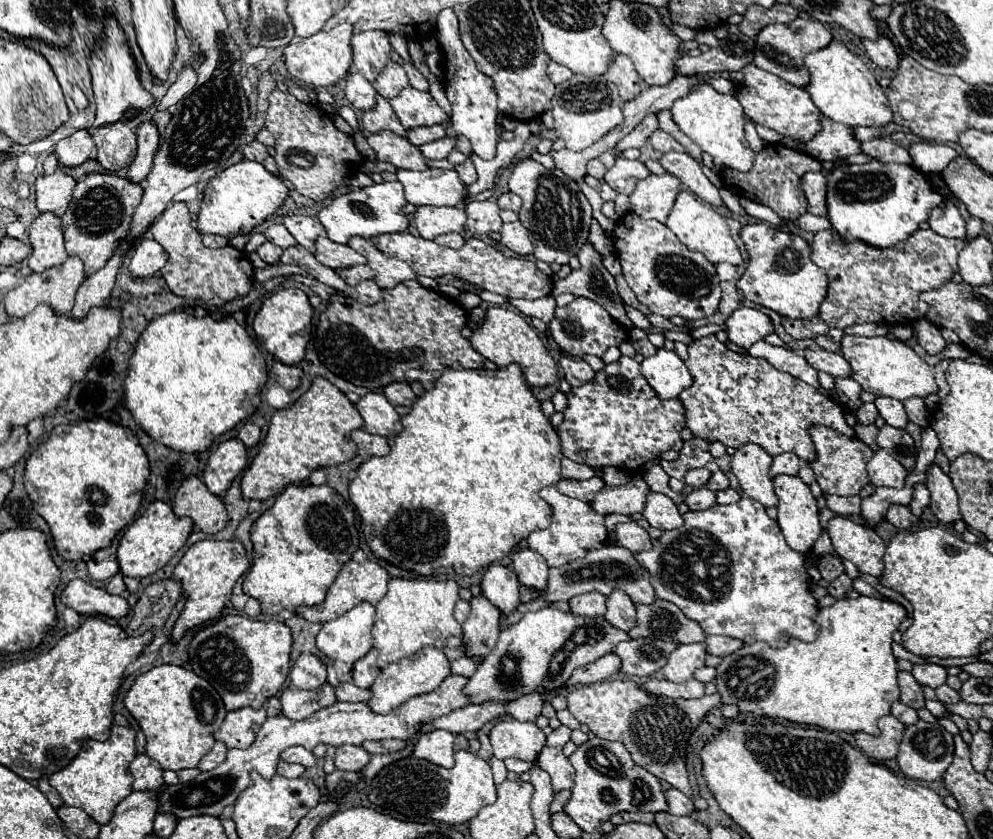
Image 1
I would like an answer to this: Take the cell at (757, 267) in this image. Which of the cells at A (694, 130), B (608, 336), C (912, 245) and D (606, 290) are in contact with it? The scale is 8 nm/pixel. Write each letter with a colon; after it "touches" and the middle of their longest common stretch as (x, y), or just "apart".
A: apart
B: apart
C: touches (826, 275)
D: apart

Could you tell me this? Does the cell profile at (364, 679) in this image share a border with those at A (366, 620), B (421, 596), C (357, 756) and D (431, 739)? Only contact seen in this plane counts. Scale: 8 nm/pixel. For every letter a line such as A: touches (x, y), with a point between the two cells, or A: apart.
A: touches (363, 655)
B: touches (376, 659)
C: apart
D: apart

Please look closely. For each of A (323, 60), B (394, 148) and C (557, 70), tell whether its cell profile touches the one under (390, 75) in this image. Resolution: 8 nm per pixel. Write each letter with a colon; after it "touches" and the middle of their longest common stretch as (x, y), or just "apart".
A: apart
B: apart
C: apart

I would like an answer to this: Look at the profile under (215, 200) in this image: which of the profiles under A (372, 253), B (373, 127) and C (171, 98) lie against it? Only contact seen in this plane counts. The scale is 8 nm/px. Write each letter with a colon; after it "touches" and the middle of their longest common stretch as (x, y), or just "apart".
A: apart
B: apart
C: apart

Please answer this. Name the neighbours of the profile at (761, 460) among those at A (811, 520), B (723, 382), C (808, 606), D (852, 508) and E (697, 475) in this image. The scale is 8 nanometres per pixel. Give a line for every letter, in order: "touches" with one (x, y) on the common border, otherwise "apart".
A: touches (774, 492)
B: touches (758, 445)
C: touches (755, 500)
D: apart
E: apart

